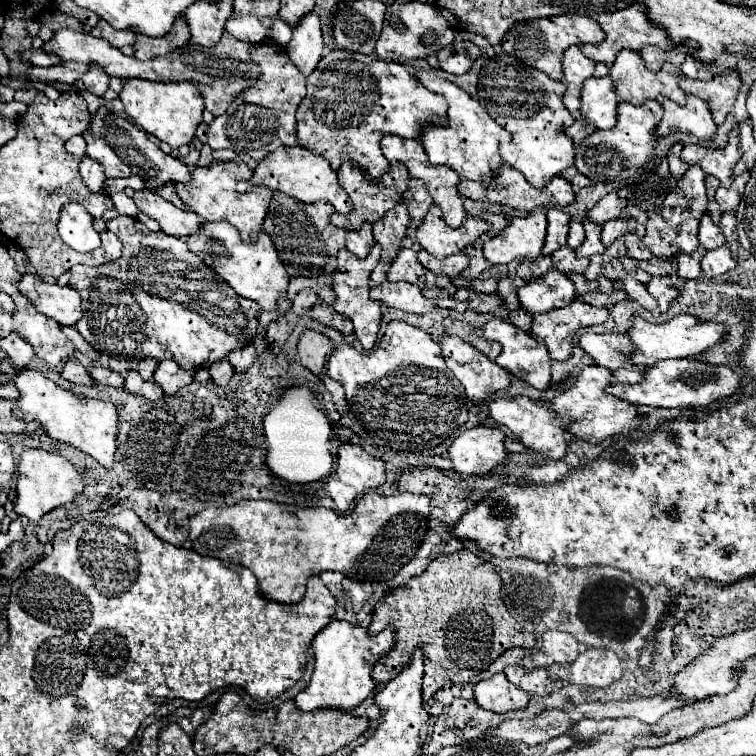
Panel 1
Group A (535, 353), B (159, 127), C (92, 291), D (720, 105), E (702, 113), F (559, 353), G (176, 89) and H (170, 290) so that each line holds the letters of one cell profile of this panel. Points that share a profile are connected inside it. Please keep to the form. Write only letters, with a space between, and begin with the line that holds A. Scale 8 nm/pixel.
A
B G
C H
D
E
F

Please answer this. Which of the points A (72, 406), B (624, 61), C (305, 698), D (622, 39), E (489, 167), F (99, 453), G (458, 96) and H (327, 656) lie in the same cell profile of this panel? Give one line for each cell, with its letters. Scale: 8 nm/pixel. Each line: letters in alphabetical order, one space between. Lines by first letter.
A F
B
C H
D
E G

